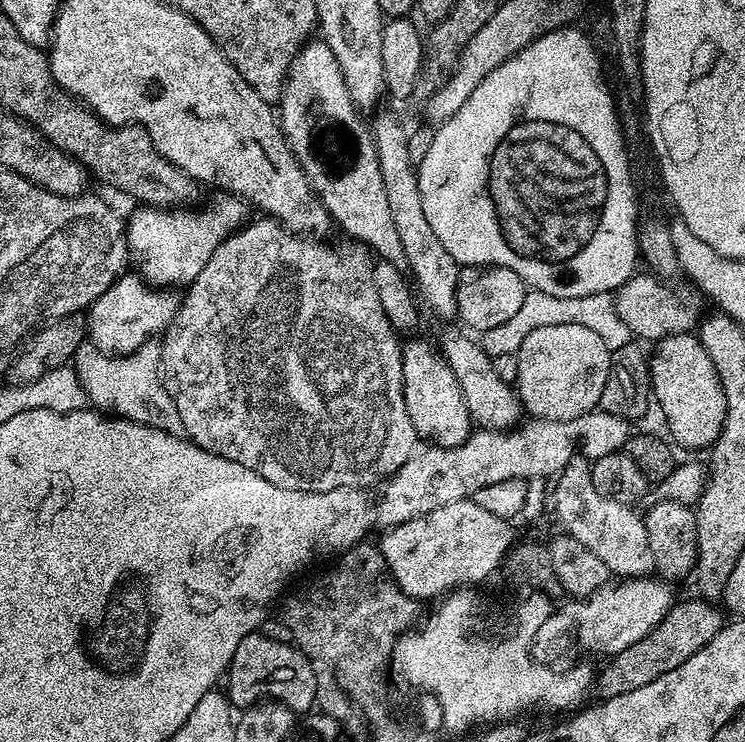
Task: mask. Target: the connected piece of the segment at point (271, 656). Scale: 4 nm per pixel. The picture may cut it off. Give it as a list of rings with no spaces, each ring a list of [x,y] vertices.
[[[253,634],[238,642],[234,658],[226,673],[226,696],[237,709],[243,710],[267,699],[284,704],[294,714],[308,714],[316,704],[316,679],[308,657],[292,644],[274,642],[262,634]]]

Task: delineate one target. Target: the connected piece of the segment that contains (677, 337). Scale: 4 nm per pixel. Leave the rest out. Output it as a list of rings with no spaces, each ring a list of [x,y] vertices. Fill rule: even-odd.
[[[679,332],[667,336],[659,341],[655,348],[656,353],[653,351],[650,356],[652,395],[655,403],[660,403],[660,412],[668,423],[667,435],[684,448],[711,449],[718,434],[722,434],[722,422],[726,422],[726,394],[722,392],[722,382],[718,378],[718,370],[714,370],[714,362],[710,362],[710,354],[706,354],[699,335],[692,332]]]

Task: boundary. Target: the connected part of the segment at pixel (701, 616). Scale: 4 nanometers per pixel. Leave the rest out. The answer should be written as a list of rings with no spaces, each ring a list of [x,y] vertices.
[[[693,598],[673,603],[672,608],[648,636],[622,650],[607,661],[604,669],[599,669],[598,679],[595,681],[595,691],[600,691],[601,697],[607,698],[626,694],[626,690],[638,690],[638,686],[646,686],[654,682],[662,674],[670,674],[674,666],[682,666],[690,654],[698,654],[714,634],[718,634],[726,623],[726,616],[715,603]]]

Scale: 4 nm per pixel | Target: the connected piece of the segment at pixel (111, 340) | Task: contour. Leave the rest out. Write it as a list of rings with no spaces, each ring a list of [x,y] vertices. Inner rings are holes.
[[[121,274],[96,299],[86,312],[86,332],[101,352],[127,354],[138,350],[147,340],[159,337],[176,316],[178,296],[172,290],[154,288],[139,275]]]

